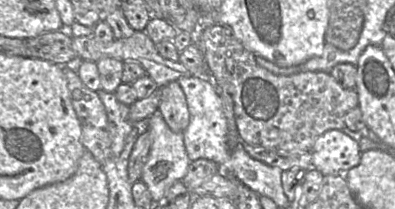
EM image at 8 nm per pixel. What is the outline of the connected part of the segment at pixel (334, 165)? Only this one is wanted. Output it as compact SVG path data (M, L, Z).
M328 130L320 135L311 151L312 168L323 176L344 176L360 163L359 144L341 130Z

